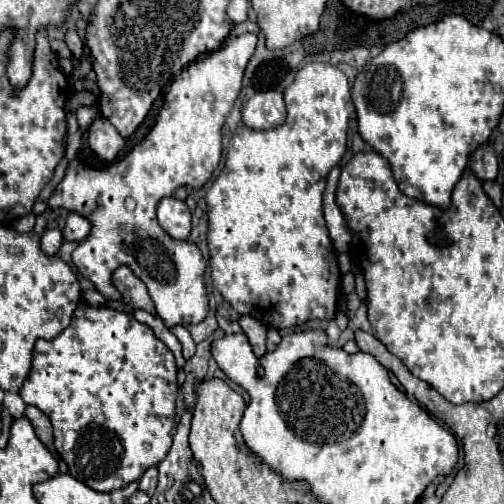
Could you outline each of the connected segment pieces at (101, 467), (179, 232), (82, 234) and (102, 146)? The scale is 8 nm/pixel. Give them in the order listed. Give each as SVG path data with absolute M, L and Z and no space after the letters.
M80 303L70 325L58 337L36 341L30 375L20 387L20 395L26 405L36 405L44 415L48 415L54 427L56 451L66 461L70 475L94 491L110 493L140 479L148 467L158 465L168 453L176 427L176 371L178 367L172 351L148 325L138 323L124 311Z
M166 197L158 203L158 223L174 239L186 239L190 235L192 217L184 201Z
M72 213L66 221L66 229L64 229L64 239L66 241L82 241L90 235L90 223L88 219L84 219L84 215L76 215Z
M98 117L88 131L88 145L100 159L114 161L120 149L124 147L124 139L112 127L112 123L108 123L108 119Z

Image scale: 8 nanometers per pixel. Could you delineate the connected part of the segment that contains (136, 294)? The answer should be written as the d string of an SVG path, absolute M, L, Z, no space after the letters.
M118 267L114 271L112 285L122 293L122 301L126 305L154 313L154 303L146 291L146 285L132 273L130 267Z

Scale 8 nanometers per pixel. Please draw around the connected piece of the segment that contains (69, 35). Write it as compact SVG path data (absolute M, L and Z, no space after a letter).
M74 29L66 31L66 45L68 45L68 49L74 53L76 59L82 59L82 57L84 57L84 43L82 43L80 35L78 35Z

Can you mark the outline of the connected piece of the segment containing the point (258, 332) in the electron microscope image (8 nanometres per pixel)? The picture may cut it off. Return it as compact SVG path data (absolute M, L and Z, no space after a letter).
M244 315L240 317L240 327L242 331L246 333L250 345L254 347L254 355L256 357L262 357L266 353L266 333L268 333L268 327L262 325L258 319L250 317L250 315Z

